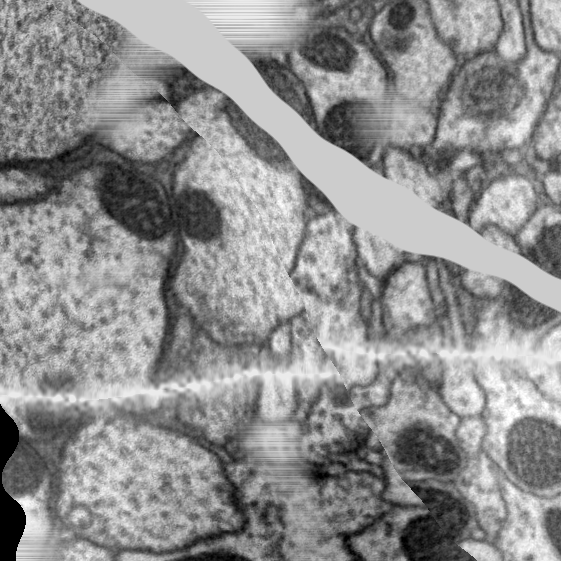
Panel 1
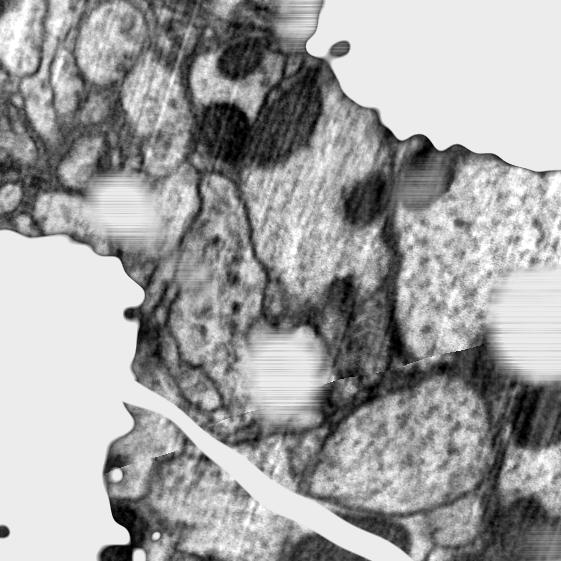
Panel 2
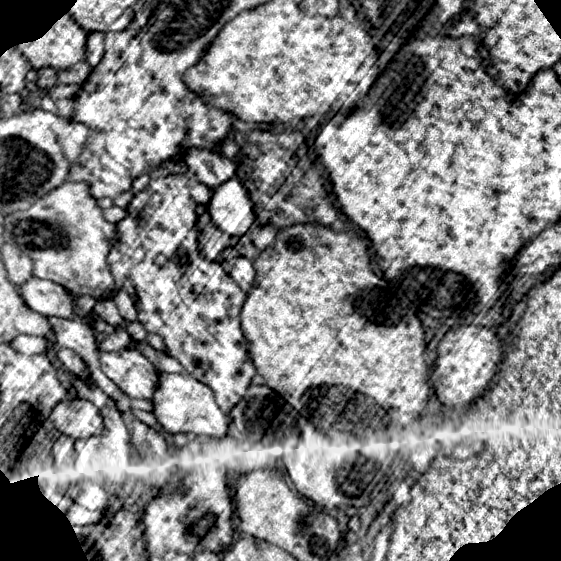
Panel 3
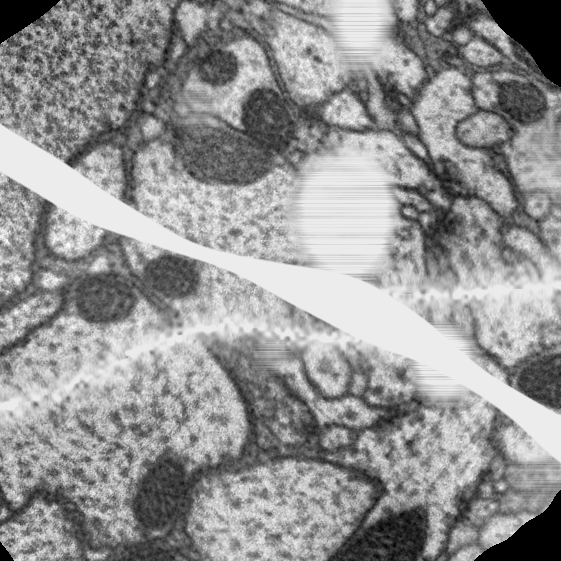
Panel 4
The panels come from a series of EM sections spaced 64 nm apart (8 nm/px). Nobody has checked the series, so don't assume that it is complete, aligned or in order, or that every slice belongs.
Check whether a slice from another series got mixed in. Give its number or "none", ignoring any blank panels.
none

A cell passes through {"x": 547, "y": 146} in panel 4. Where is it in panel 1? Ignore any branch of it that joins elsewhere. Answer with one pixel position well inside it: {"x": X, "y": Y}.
{"x": 555, "y": 268}

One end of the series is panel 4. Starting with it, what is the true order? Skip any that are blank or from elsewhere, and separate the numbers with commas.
4, 2, 3, 1

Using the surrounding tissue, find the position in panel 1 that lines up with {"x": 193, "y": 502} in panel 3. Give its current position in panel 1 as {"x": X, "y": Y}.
{"x": 480, "y": 118}

